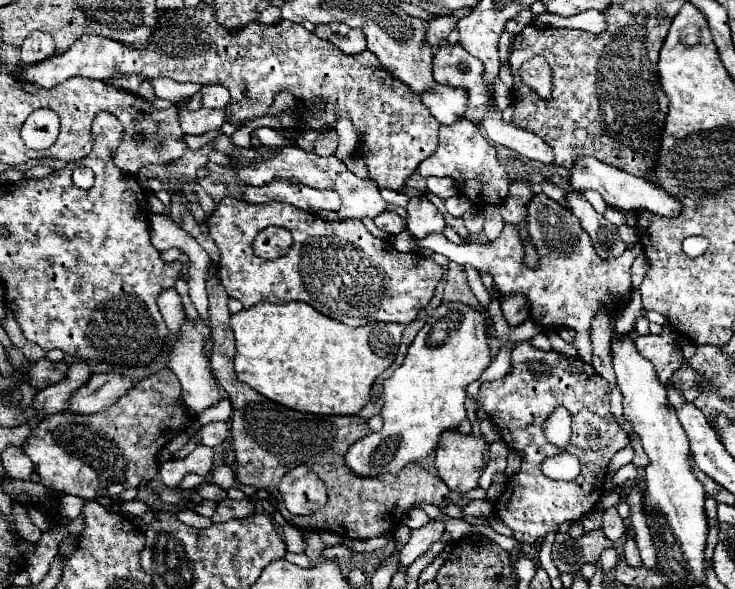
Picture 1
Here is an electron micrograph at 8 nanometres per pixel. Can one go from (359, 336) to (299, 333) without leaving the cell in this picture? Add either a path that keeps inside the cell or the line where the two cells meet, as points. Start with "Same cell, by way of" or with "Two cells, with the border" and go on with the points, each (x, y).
Same cell, by way of (329, 334)

